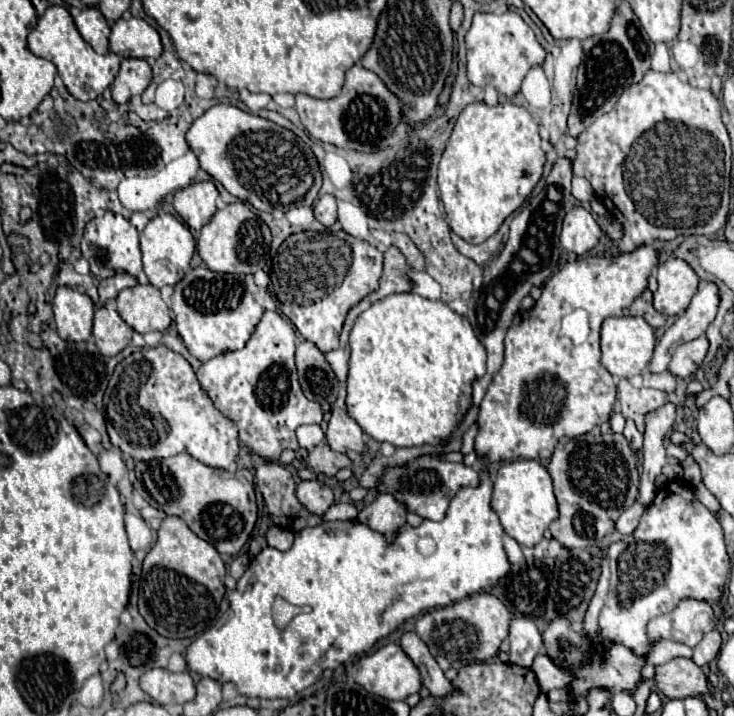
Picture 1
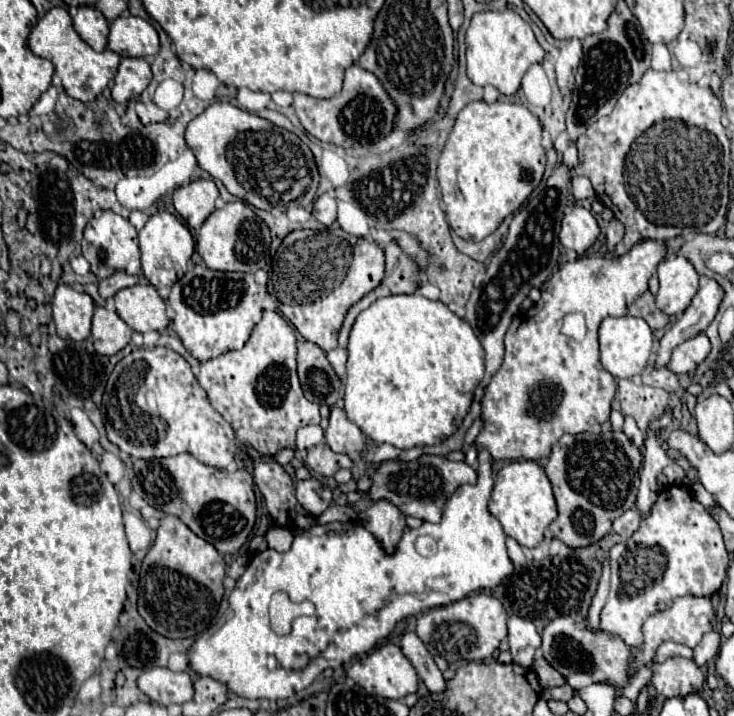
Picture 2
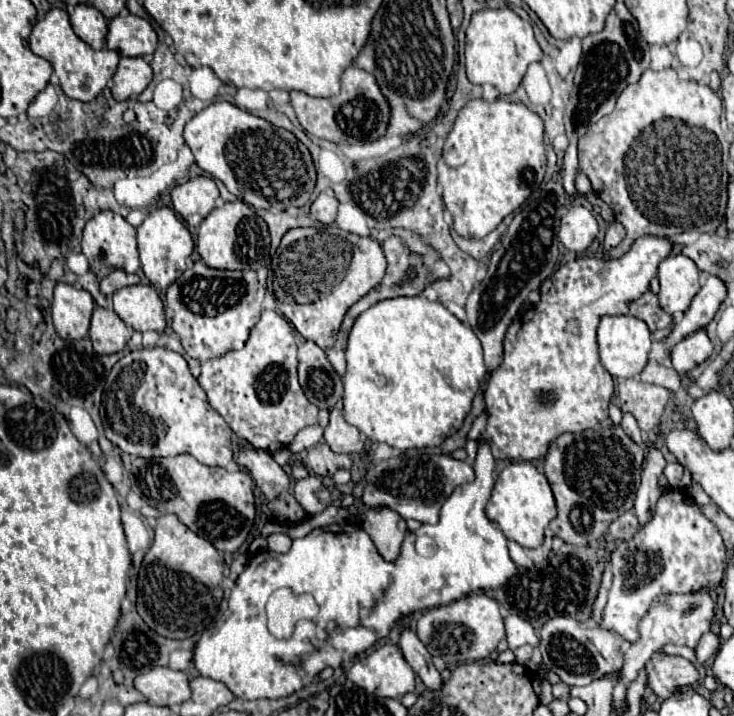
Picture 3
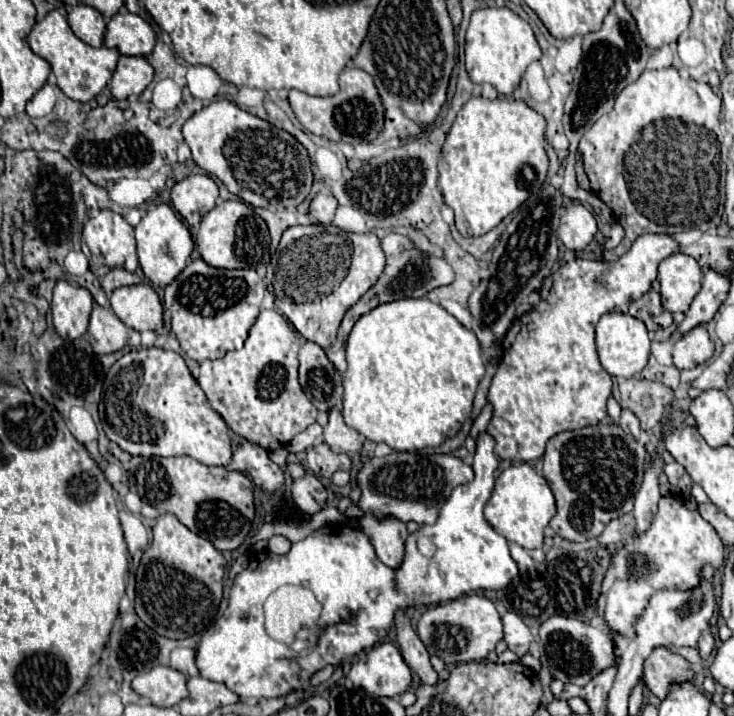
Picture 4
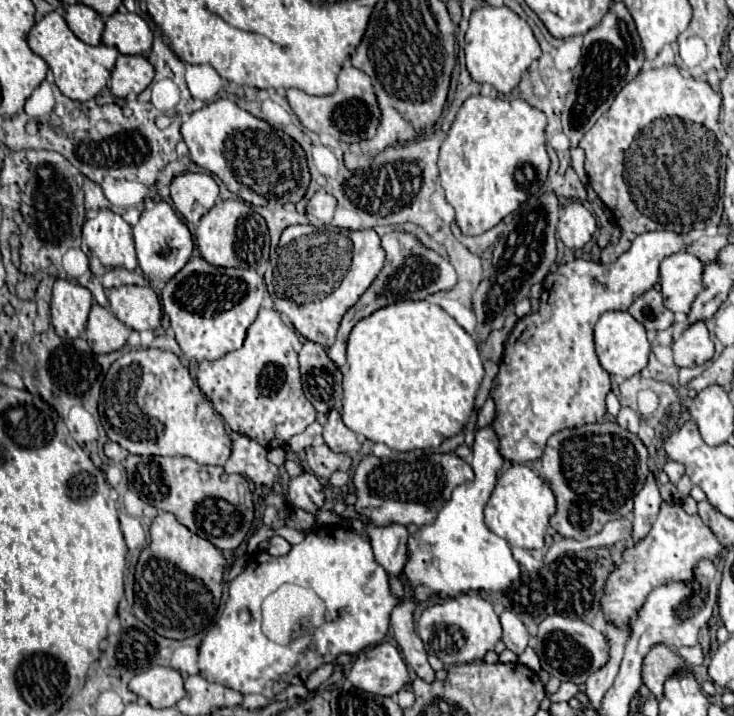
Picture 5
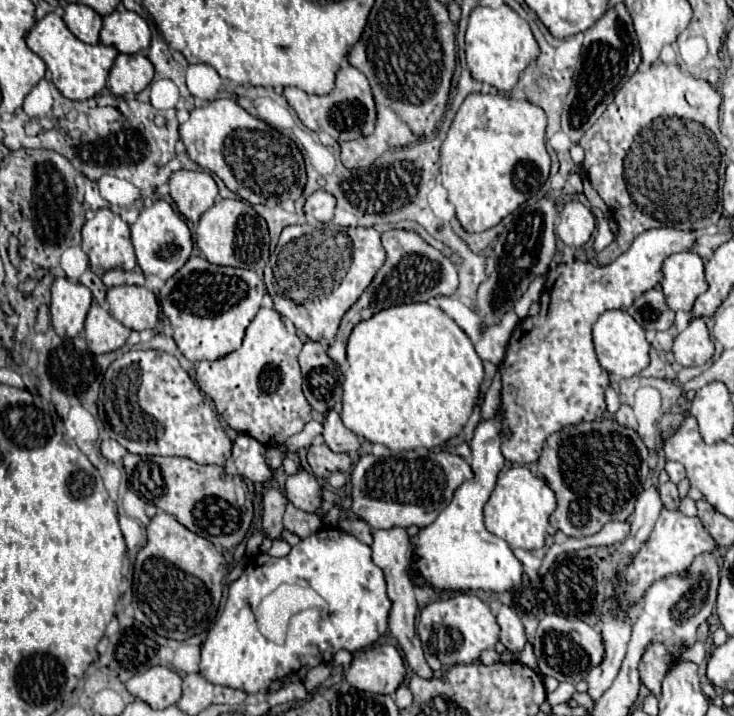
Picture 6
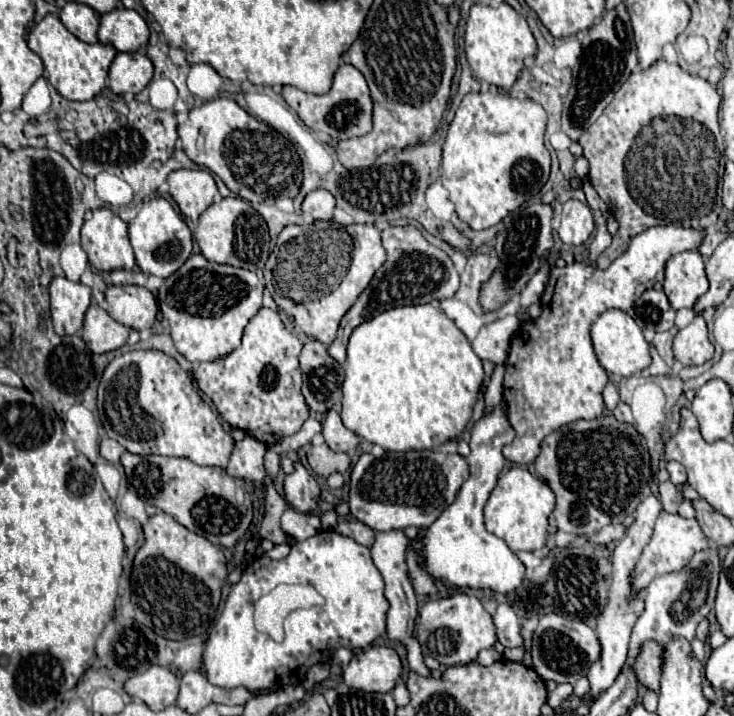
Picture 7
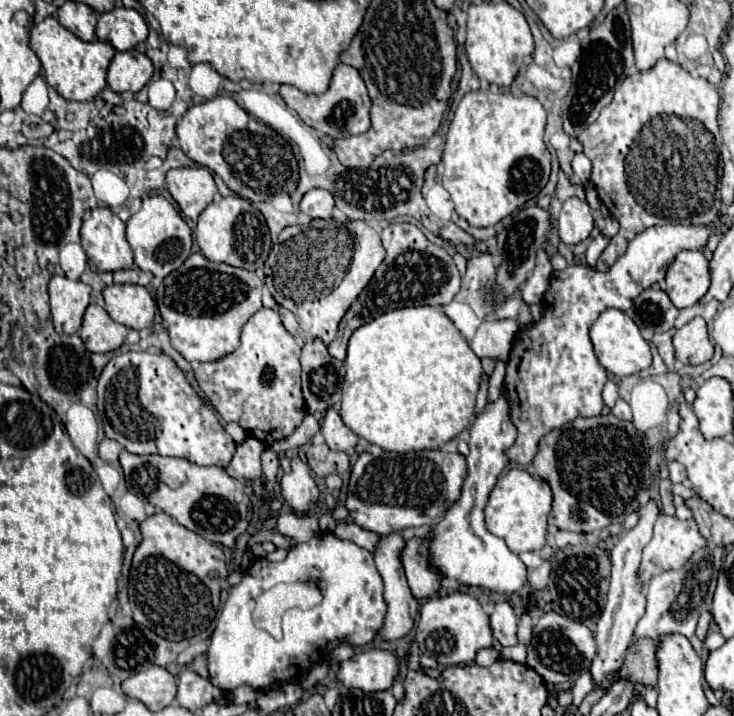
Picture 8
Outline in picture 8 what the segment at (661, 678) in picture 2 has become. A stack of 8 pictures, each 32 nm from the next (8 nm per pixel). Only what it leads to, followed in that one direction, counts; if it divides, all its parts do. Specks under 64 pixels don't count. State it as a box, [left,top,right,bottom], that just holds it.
[612,638,656,686]

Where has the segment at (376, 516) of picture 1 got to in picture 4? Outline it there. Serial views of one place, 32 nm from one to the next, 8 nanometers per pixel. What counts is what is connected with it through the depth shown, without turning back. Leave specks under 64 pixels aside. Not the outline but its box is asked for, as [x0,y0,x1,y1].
[360,516,408,570]

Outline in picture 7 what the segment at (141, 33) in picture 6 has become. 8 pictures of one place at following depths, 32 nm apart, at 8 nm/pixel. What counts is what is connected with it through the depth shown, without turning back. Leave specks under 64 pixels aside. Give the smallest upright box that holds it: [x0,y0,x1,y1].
[98,8,148,52]

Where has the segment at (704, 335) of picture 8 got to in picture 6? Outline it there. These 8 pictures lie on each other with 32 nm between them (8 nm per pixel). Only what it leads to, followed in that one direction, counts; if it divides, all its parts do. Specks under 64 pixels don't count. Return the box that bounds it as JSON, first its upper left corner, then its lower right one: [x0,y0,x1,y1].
[672,318,714,366]

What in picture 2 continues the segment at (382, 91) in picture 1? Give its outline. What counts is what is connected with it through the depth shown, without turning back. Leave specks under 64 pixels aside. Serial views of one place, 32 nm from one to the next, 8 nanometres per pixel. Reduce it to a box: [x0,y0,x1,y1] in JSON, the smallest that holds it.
[292,64,396,148]

